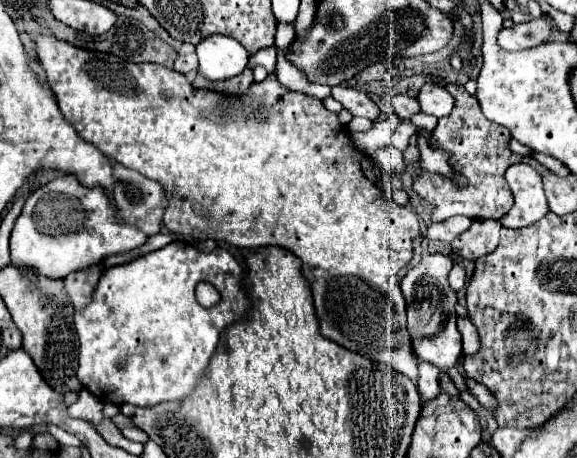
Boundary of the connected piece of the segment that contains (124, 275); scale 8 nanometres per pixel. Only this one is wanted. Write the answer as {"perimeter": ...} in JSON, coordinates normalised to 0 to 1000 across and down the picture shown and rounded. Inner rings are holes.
{"perimeter":[[[296,526],[289,539],[282,544],[272,544],[265,552],[255,552],[255,557],[244,557],[217,579],[199,579],[199,583],[189,583],[175,596],[172,605],[172,618],[158,644],[158,657],[154,666],[144,675],[144,679],[133,679],[130,683],[130,718],[133,718],[133,731],[137,731],[137,806],[133,806],[133,828],[144,836],[147,849],[154,849],[172,876],[179,880],[199,880],[199,884],[210,884],[210,880],[227,880],[227,884],[241,884],[241,889],[258,889],[258,884],[272,884],[272,880],[282,880],[282,876],[303,876],[303,871],[321,871],[331,862],[334,845],[338,845],[338,832],[352,819],[352,810],[359,806],[362,797],[362,784],[366,775],[373,771],[373,758],[380,749],[380,731],[383,723],[397,710],[397,705],[407,705],[414,701],[428,679],[432,679],[432,648],[425,644],[421,627],[421,583],[404,566],[400,552],[393,552],[390,544],[376,539],[373,548],[366,552],[348,552],[341,548],[334,535],[321,531],[321,526]],[[345,614],[359,614],[366,622],[376,627],[376,635],[383,640],[383,657],[362,675],[348,670],[341,657],[338,657],[338,622]],[[203,793],[217,793],[213,806],[203,801]]]}

